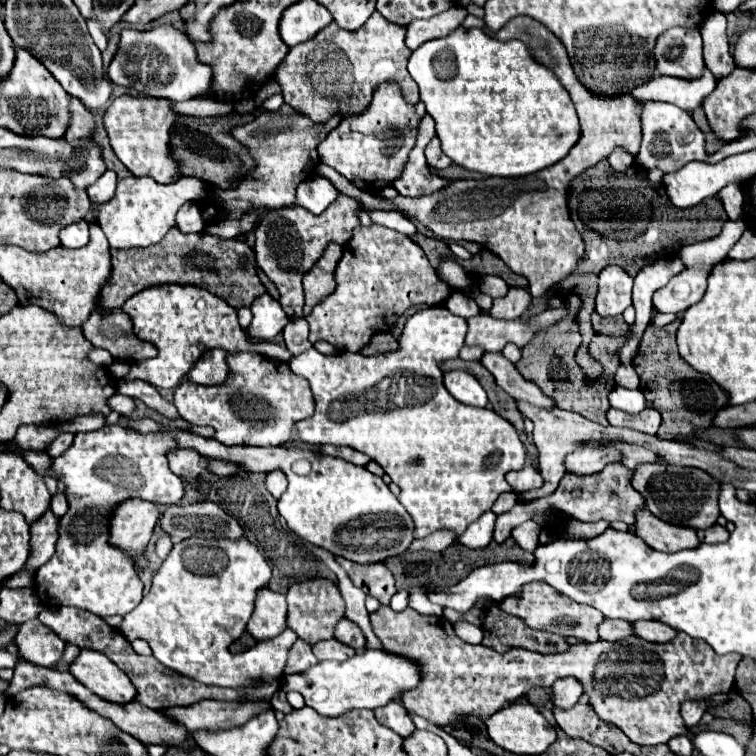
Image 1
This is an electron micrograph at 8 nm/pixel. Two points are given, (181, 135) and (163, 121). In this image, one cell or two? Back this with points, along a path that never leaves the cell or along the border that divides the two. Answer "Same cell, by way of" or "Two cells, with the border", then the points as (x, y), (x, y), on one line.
Two cells, with the border (177, 115), (174, 127), (171, 129), (171, 133), (169, 135), (169, 155), (170, 158), (178, 165), (179, 171), (181, 172), (181, 176)

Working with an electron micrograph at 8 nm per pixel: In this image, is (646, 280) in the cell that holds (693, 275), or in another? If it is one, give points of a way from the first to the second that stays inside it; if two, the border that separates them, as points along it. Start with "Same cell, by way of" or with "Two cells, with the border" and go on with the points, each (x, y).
Two cells, with the border (653, 309), (652, 298), (656, 290), (663, 288), (663, 285), (666, 285), (686, 267), (686, 264), (677, 257)

